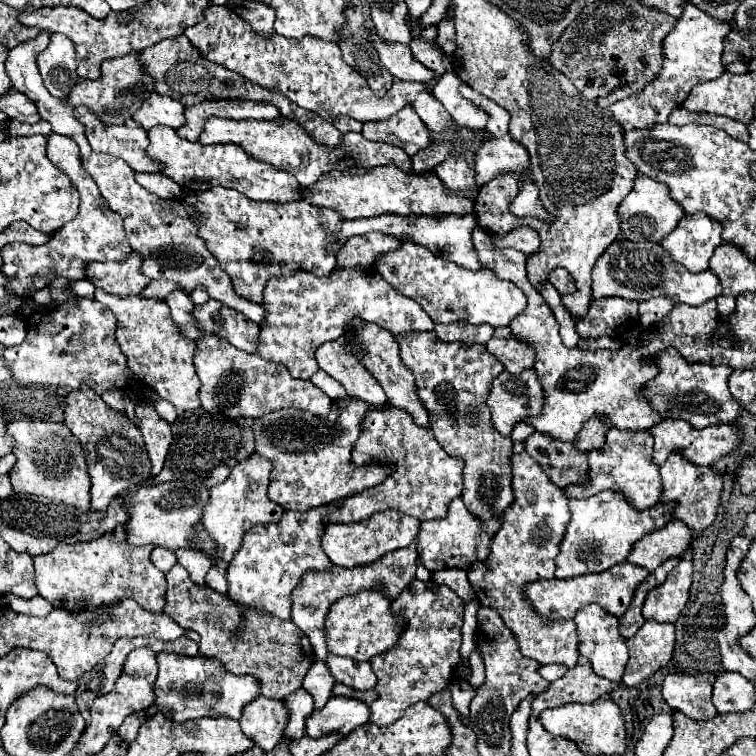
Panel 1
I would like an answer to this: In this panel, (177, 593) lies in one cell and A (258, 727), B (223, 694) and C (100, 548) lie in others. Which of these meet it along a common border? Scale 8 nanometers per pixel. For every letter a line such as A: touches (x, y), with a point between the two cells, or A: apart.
A: touches (270, 698)
B: touches (231, 672)
C: touches (165, 592)

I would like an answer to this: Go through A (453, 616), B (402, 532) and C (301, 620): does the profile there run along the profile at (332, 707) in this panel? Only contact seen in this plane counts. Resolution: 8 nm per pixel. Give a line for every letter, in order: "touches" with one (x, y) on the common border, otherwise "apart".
A: touches (370, 713)
B: apart
C: apart

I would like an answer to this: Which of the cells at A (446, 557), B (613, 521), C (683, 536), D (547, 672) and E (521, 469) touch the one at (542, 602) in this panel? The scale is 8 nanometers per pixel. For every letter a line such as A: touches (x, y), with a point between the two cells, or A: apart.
A: apart
B: touches (589, 573)
C: touches (638, 565)
D: apart
E: touches (532, 605)

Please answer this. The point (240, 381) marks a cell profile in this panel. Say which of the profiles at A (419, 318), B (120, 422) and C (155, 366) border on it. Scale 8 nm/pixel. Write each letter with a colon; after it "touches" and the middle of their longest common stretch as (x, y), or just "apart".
A: touches (281, 364)
B: apart
C: touches (193, 349)

